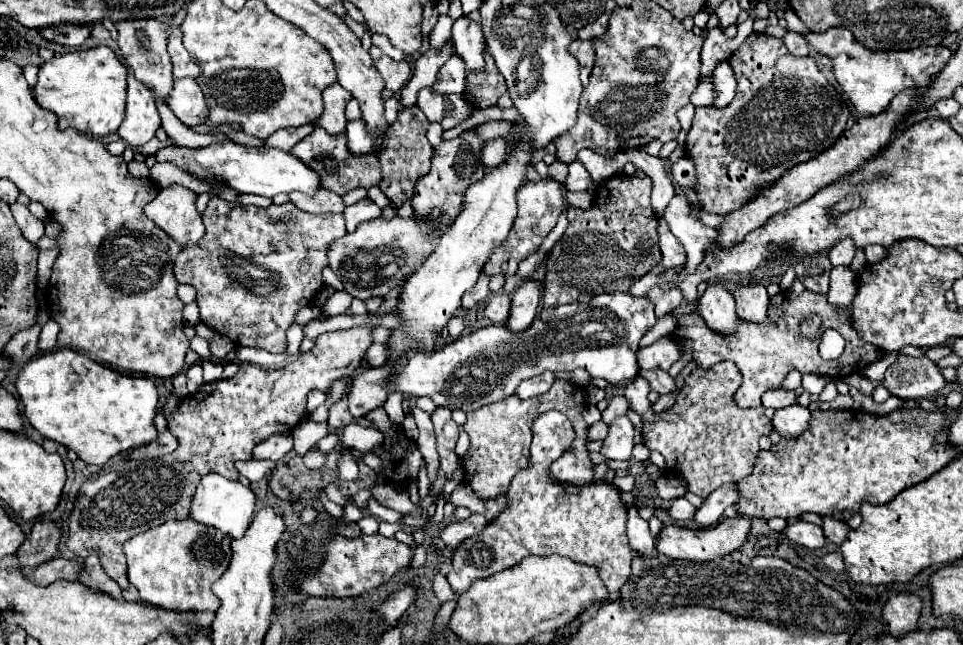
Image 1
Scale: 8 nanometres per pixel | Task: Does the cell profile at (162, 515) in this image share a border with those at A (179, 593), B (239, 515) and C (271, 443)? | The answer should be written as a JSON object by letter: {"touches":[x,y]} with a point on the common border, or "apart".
{"A":{"touches":[143,532]},"B":{"touches":[200,481]},"C":{"touches":[270,435]}}

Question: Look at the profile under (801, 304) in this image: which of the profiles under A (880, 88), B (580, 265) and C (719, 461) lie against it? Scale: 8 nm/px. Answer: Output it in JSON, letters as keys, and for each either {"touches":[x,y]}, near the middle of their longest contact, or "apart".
{"A":"apart","B":"apart","C":{"touches":[738,381]}}

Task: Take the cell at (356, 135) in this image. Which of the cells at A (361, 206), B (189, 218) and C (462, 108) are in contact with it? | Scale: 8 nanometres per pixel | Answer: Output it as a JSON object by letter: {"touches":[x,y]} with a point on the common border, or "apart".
{"A":"apart","B":"apart","C":"apart"}

